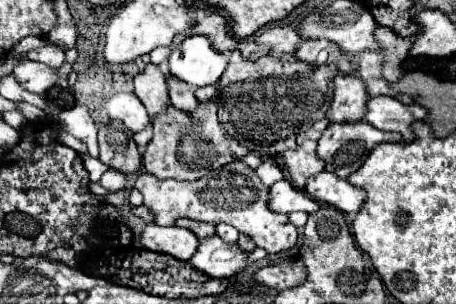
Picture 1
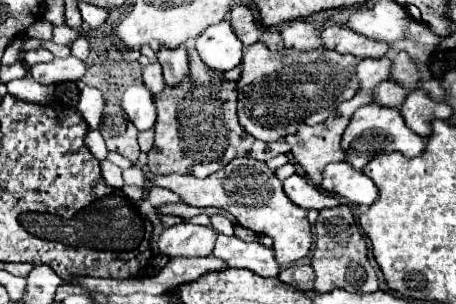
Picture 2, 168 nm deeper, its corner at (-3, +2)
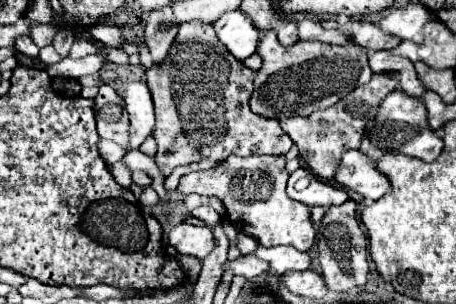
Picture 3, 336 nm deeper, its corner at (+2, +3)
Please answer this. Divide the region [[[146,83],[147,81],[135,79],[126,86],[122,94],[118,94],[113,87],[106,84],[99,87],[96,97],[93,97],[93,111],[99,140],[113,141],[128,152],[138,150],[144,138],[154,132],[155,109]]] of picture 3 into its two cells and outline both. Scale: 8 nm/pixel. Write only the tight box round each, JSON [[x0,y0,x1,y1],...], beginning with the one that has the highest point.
[[122,80,155,150],[93,84,130,150]]

